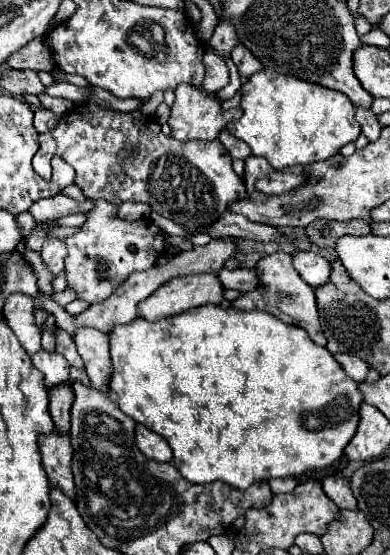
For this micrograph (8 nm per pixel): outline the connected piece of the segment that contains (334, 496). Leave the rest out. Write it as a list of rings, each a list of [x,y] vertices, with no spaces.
[[[327,477],[323,481],[323,491],[339,509],[357,509],[357,501],[349,489],[349,479]]]

